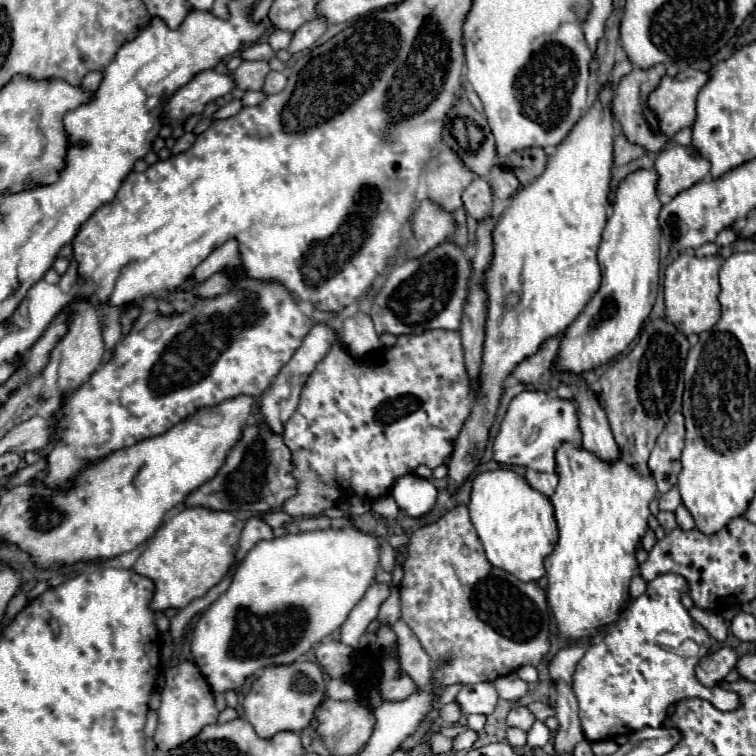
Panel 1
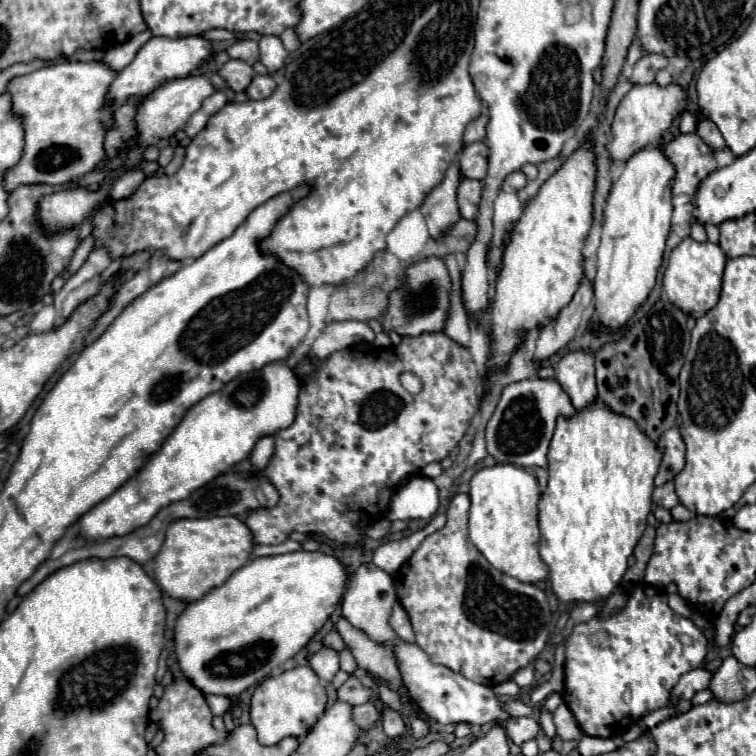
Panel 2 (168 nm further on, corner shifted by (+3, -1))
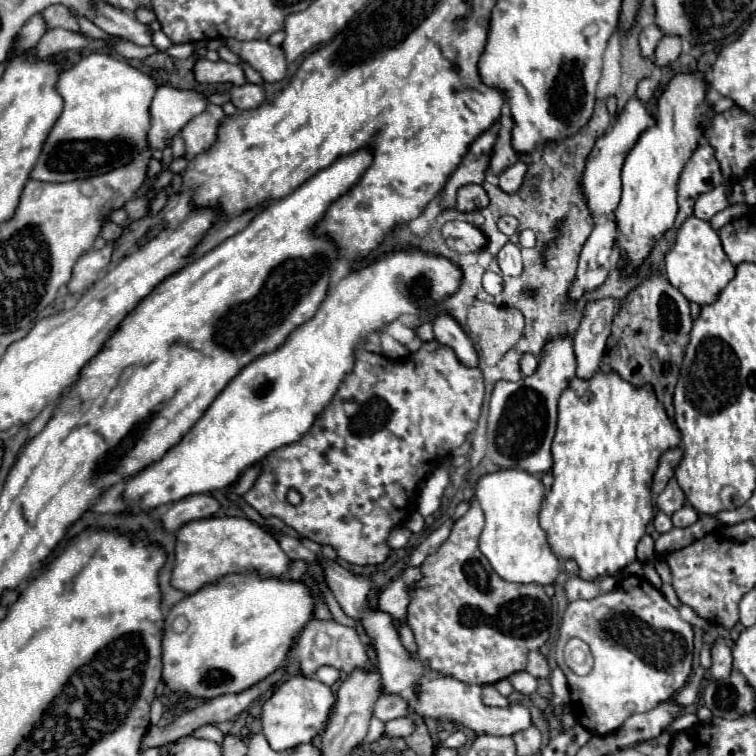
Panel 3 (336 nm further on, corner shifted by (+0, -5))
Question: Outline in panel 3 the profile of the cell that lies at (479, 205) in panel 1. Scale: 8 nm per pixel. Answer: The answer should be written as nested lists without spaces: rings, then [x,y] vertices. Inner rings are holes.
[[[466,184],[458,190],[456,196],[456,208],[460,212],[472,212],[482,210],[488,206],[488,194],[480,184]]]

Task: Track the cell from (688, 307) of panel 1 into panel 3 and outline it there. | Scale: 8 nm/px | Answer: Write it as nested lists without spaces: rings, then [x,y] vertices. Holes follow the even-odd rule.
[[[690,216],[682,222],[682,226],[676,232],[674,246],[664,256],[664,268],[666,276],[672,286],[676,286],[690,302],[696,302],[700,306],[706,306],[716,300],[718,292],[734,278],[736,268],[726,258],[722,250],[722,242],[718,238],[718,232],[710,226],[708,220],[700,220],[696,216]]]

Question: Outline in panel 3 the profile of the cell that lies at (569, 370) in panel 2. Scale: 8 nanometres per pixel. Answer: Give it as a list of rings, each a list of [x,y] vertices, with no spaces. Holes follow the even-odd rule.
[[[614,298],[586,302],[584,318],[580,320],[580,328],[574,334],[578,378],[588,380],[600,368],[600,358],[604,354],[606,340],[610,336],[610,326],[612,326],[616,308],[618,308],[618,302]]]

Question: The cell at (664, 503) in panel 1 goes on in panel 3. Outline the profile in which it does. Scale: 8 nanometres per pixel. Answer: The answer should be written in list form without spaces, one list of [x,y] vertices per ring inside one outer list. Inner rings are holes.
[[[670,478],[668,486],[658,494],[656,498],[656,506],[666,514],[672,516],[676,510],[680,510],[686,504],[686,496],[682,492],[682,488],[678,486],[676,478]]]

